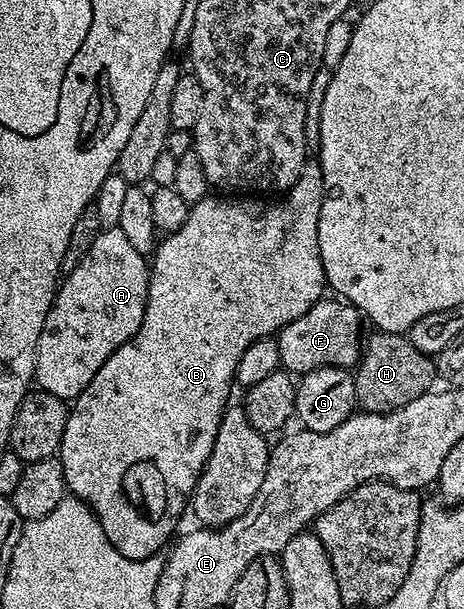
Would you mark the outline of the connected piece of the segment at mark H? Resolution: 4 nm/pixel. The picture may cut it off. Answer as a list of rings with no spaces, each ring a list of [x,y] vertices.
[[[375,332],[372,333],[372,335],[372,338],[368,337],[366,341],[364,341],[362,351],[359,355],[359,364],[358,366],[354,367],[353,370],[355,375],[355,400],[360,411],[369,414],[388,414],[397,408],[405,408],[405,404],[409,404],[409,400],[417,400],[417,396],[428,393],[428,391],[432,389],[431,381],[436,381],[437,378],[437,371],[435,369],[435,363],[433,361],[432,355],[417,352],[417,348],[413,348],[411,341],[402,334],[385,334],[382,332]]]

